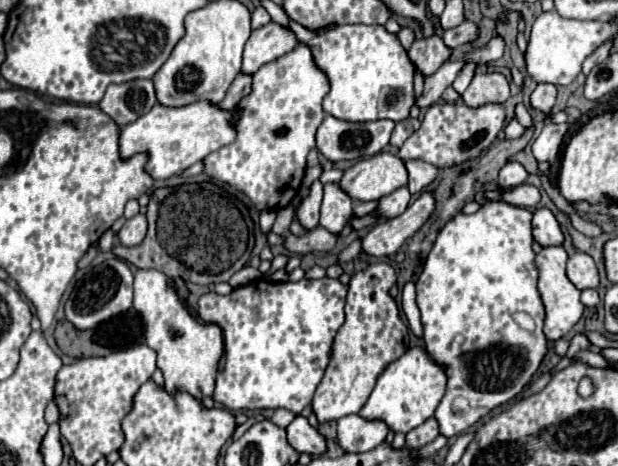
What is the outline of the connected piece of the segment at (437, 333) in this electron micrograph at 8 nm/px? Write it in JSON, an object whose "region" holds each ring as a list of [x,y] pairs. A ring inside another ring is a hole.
{"region":[[[494,201],[494,203],[486,203],[486,205],[484,205],[478,213],[474,213],[474,215],[458,215],[458,217],[454,217],[454,219],[440,231],[440,235],[438,235],[438,239],[436,239],[436,243],[434,243],[434,247],[432,247],[428,259],[426,259],[424,271],[422,271],[422,275],[420,275],[418,283],[416,283],[416,305],[418,305],[420,317],[422,317],[426,351],[430,353],[430,357],[434,359],[434,363],[438,363],[438,365],[444,369],[444,373],[446,373],[446,377],[448,377],[446,395],[444,395],[444,399],[440,401],[440,405],[438,405],[436,411],[434,411],[434,419],[438,421],[438,431],[440,431],[440,435],[444,435],[444,437],[448,437],[448,439],[460,435],[460,433],[466,431],[470,425],[474,425],[480,417],[488,415],[492,409],[496,409],[496,407],[508,403],[510,399],[514,399],[516,395],[520,395],[520,393],[524,391],[524,387],[528,385],[528,381],[532,379],[532,375],[538,371],[542,359],[544,359],[546,353],[548,353],[548,339],[546,339],[546,335],[544,335],[544,331],[542,331],[544,305],[542,305],[540,293],[538,293],[538,289],[536,289],[538,269],[534,267],[534,251],[532,251],[532,241],[534,241],[534,239],[532,239],[530,215],[532,215],[532,213],[530,213],[528,209],[522,209],[522,207],[514,209],[514,207],[508,205],[508,203]],[[516,311],[526,311],[526,313],[534,319],[534,323],[536,323],[534,331],[530,333],[530,331],[526,331],[526,329],[520,329],[520,331],[524,331],[524,335],[518,337],[518,339],[516,339],[516,337],[510,337],[510,339],[508,339],[508,337],[506,337],[506,339],[488,339],[488,337],[492,337],[492,333],[496,331],[496,327],[500,327],[500,325],[496,325],[496,323],[504,323],[502,327],[510,327],[508,323],[512,323],[512,327],[518,327],[518,325],[514,325],[514,321],[512,321],[512,315],[514,315]]]}

